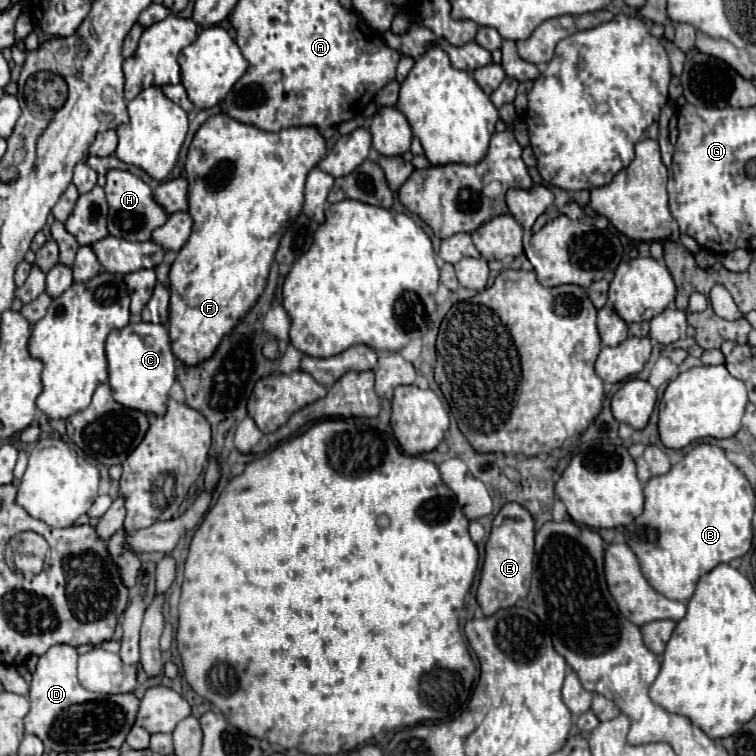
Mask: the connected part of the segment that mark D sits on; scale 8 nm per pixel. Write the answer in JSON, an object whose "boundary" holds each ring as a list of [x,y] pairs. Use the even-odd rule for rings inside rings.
{"boundary":[[[59,644],[47,650],[37,662],[29,688],[31,710],[25,716],[25,732],[43,740],[47,750],[99,750],[121,748],[139,710],[135,694],[99,694],[89,692],[77,678],[77,650]],[[103,718],[103,722],[99,722]]]}

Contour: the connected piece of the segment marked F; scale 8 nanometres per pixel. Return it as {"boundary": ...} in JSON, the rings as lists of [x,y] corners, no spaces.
{"boundary":[[[217,114],[197,130],[185,162],[191,188],[189,214],[193,218],[193,232],[187,244],[179,250],[169,272],[169,336],[179,360],[185,364],[207,360],[207,356],[219,346],[219,340],[239,322],[239,316],[255,304],[259,292],[265,288],[271,262],[281,242],[281,230],[301,212],[305,178],[325,152],[325,138],[315,126],[293,126],[281,132],[265,132],[253,124],[233,120],[227,114]]]}

